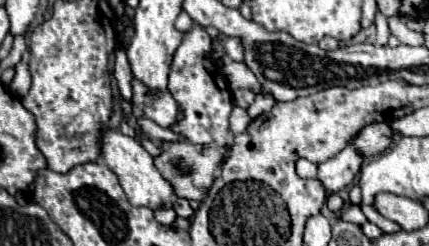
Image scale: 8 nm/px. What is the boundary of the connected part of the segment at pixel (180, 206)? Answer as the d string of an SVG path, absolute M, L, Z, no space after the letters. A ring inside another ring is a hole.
M175 198L175 212L177 212L177 216L181 216L181 218L185 218L185 220L193 220L193 216L195 216L195 212L193 212L193 208L189 206L189 202L185 200L185 198Z

